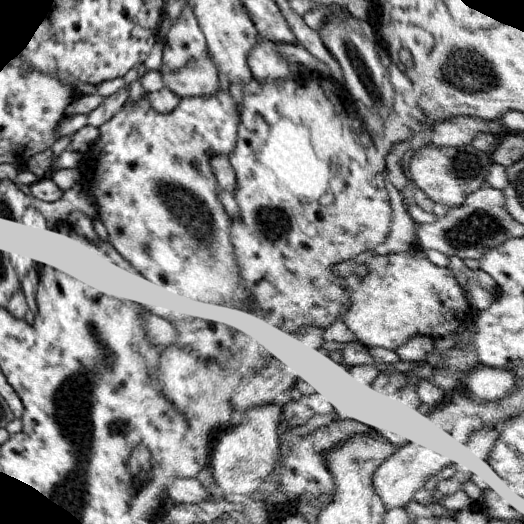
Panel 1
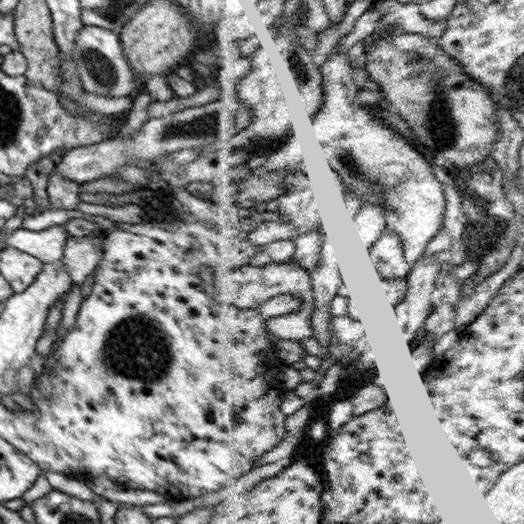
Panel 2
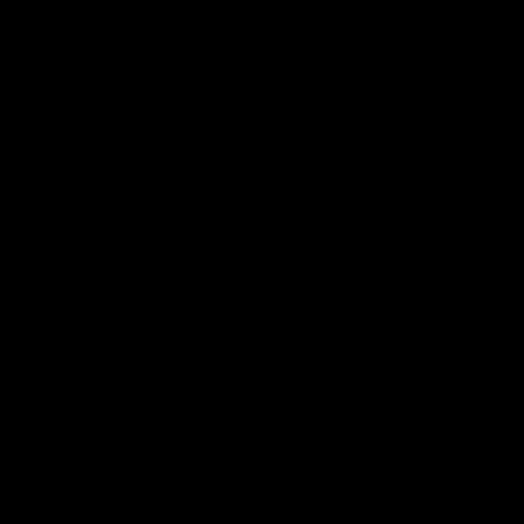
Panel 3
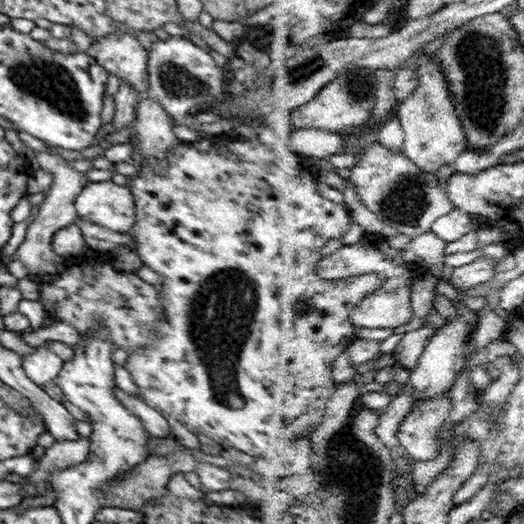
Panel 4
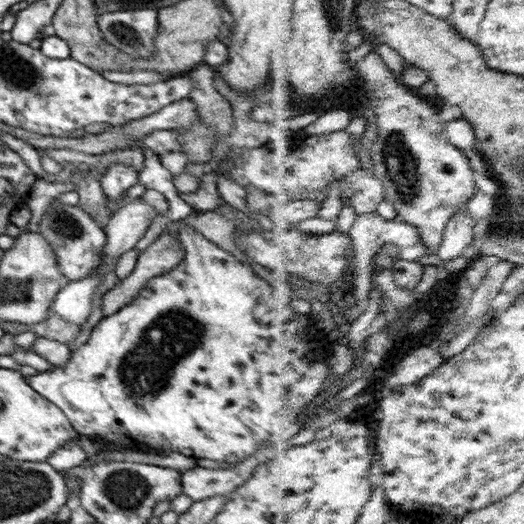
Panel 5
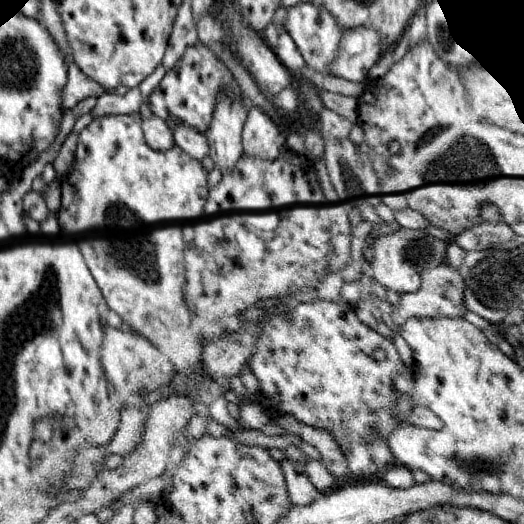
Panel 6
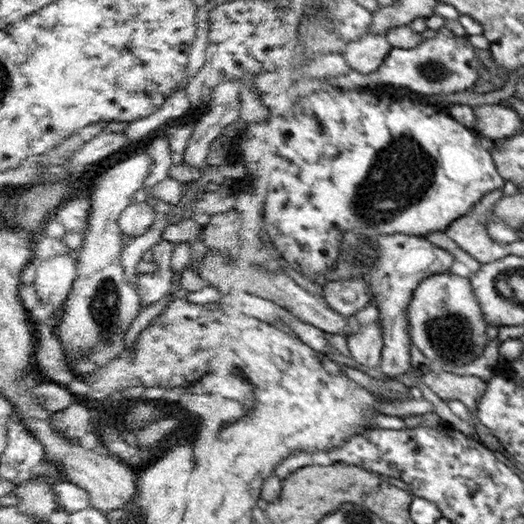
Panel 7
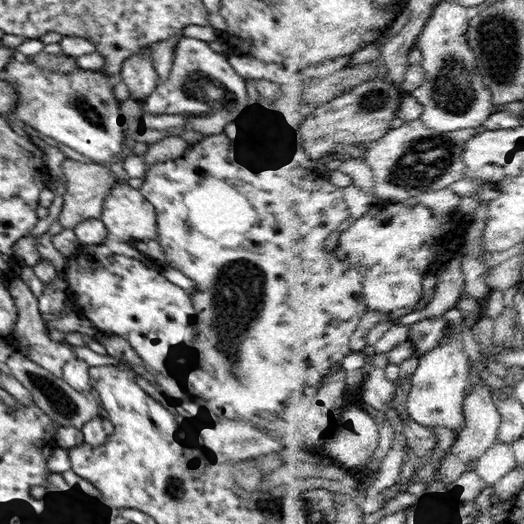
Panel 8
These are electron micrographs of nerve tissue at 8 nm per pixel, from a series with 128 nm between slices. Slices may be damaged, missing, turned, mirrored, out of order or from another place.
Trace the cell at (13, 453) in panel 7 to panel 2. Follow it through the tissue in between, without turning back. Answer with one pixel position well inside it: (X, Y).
(440, 7)

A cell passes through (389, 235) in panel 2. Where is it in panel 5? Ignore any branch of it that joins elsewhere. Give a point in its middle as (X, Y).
(371, 232)

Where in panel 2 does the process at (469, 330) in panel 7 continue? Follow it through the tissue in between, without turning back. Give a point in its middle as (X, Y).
(20, 267)

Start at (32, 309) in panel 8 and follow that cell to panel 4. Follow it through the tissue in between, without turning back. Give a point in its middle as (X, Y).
(8, 365)

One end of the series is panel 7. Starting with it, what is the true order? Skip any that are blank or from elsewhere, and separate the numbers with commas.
7, 5, 2, 4, 8, 1, 6

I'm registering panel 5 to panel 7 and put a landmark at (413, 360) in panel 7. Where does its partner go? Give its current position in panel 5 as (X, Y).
(94, 196)

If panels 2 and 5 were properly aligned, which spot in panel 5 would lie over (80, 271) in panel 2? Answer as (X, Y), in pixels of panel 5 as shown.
(140, 246)

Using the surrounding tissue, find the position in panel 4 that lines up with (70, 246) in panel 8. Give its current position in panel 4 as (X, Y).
(41, 255)

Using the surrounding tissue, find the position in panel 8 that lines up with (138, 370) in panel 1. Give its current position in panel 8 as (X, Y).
(211, 440)

